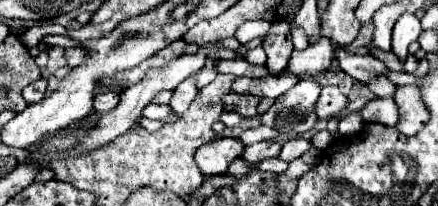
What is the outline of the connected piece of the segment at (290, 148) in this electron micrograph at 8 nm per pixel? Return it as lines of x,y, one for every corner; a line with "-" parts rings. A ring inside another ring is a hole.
295,138
295,140
287,140
279,152
277,158
285,160
285,162
291,162
295,158
299,158
303,152
307,152
311,148
311,142
305,140
305,138

